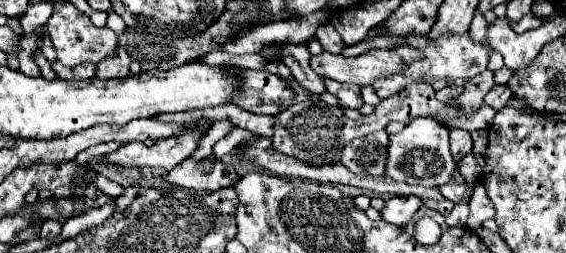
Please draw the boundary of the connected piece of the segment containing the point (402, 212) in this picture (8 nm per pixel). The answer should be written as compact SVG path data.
M406 195L406 197L392 197L386 201L384 209L382 209L382 219L392 223L392 225L408 225L410 219L414 217L414 213L422 207L424 203L420 201L420 197L414 195Z

